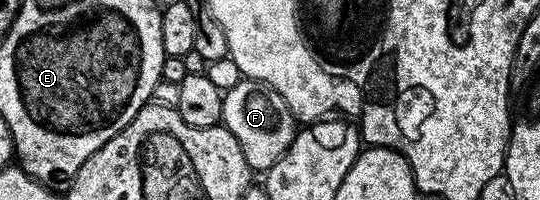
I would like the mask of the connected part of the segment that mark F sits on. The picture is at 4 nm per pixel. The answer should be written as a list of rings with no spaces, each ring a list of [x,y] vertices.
[[[242,79],[235,87],[224,90],[221,102],[223,111],[221,121],[226,129],[239,139],[239,147],[243,147],[243,155],[247,159],[250,170],[268,171],[291,147],[293,136],[299,125],[293,112],[287,107],[283,95],[261,81]]]

